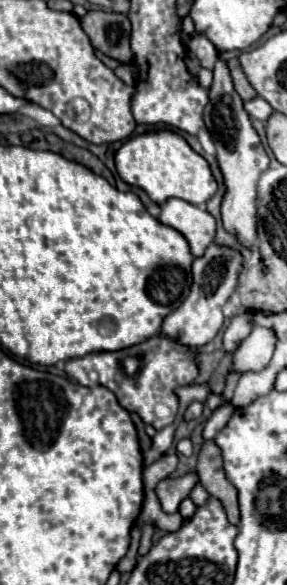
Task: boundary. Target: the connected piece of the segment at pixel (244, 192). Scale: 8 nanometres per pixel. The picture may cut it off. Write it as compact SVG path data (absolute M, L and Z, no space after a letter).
M222 57L216 59L214 65L214 83L210 87L210 105L204 109L204 121L214 137L216 149L218 149L218 163L224 173L226 183L226 195L222 201L222 221L226 231L234 231L238 241L254 249L256 239L256 185L258 177L264 169L268 169L268 155L262 147L262 141L252 127L252 121L244 109L242 97L234 89L232 75L228 73L228 65Z

